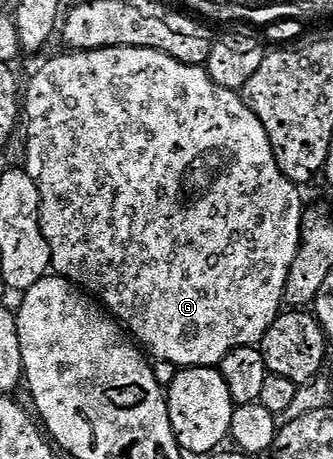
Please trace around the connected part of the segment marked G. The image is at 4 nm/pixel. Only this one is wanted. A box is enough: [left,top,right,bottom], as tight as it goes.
[22,46,306,368]

